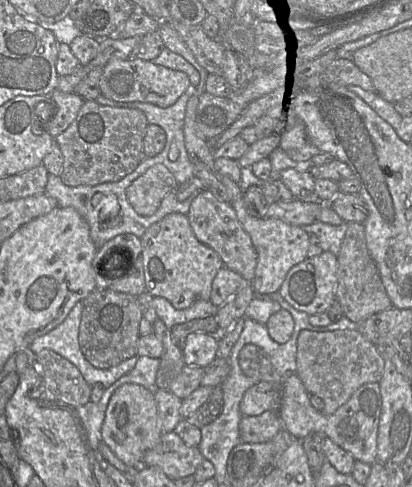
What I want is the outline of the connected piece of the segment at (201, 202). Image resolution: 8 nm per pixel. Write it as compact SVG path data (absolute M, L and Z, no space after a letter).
M205 189L192 200L186 215L197 240L212 248L220 256L224 266L240 274L246 281L252 282L257 265L257 251L231 204Z

